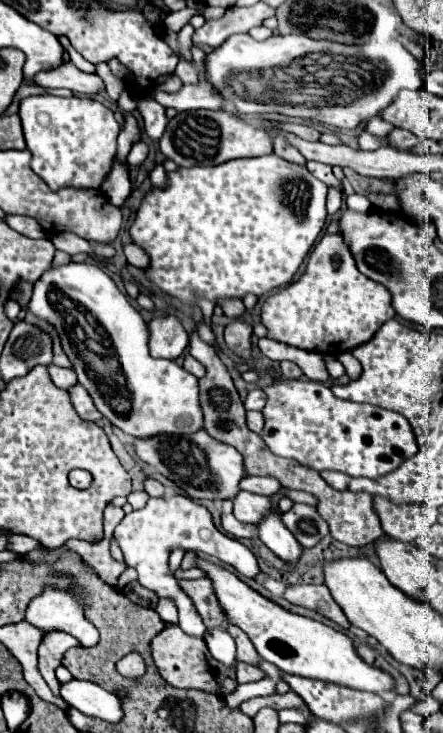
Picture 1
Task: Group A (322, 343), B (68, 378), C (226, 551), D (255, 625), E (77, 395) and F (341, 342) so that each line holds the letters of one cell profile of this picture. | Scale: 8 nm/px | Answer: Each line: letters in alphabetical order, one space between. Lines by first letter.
A F
B
C
D
E

